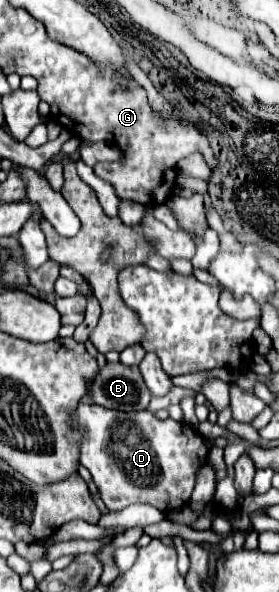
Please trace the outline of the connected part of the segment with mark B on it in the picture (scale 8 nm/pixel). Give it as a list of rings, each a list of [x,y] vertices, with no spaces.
[[[108,363],[98,369],[90,391],[92,401],[106,409],[140,411],[150,403],[150,389],[146,387],[136,365],[126,367],[122,363]]]

